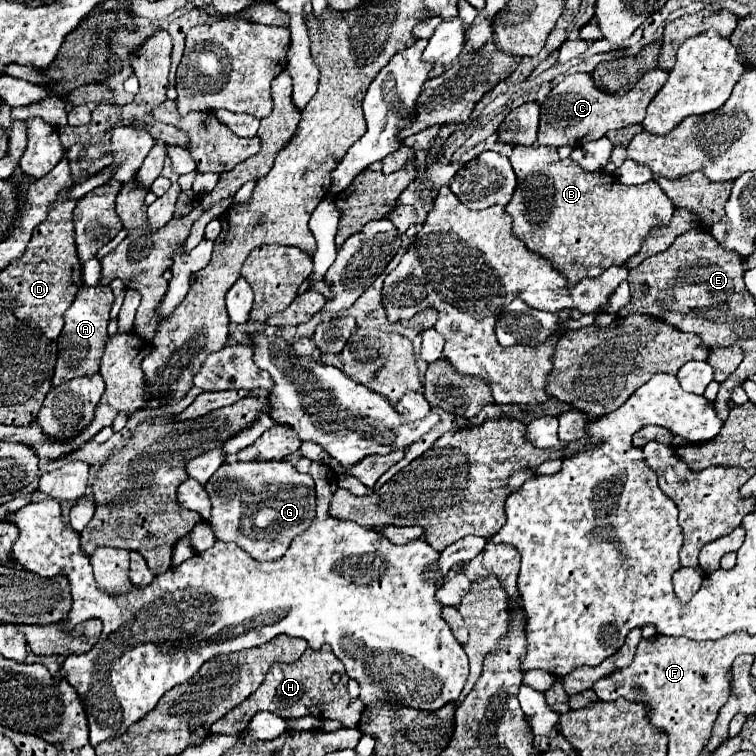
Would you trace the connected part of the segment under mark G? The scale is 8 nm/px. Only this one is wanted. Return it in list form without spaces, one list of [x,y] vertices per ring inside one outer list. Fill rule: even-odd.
[[[235,461],[225,463],[205,485],[213,511],[211,527],[221,541],[241,545],[253,559],[271,561],[285,555],[291,539],[303,533],[315,515],[315,487],[309,475],[297,473],[289,461]],[[247,487],[281,487],[247,493]]]

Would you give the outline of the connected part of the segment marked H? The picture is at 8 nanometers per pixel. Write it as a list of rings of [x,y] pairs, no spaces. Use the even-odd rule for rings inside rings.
[[[323,647],[321,651],[307,649],[303,657],[295,663],[275,663],[261,687],[241,705],[231,709],[223,719],[211,725],[211,733],[221,733],[221,735],[235,735],[247,729],[249,721],[257,711],[271,711],[283,719],[297,719],[297,717],[317,717],[317,719],[339,719],[343,727],[357,727],[363,711],[361,699],[351,699],[347,693],[347,681],[349,675],[345,673],[343,663],[333,655],[331,647]],[[339,673],[341,681],[337,685],[331,683],[331,675]]]

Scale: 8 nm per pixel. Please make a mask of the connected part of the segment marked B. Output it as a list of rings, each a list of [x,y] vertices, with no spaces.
[[[515,145],[509,161],[517,175],[515,193],[505,205],[507,213],[513,217],[513,233],[523,239],[523,243],[531,251],[547,257],[571,285],[575,285],[583,277],[597,277],[613,265],[623,265],[641,249],[641,243],[647,237],[649,229],[659,223],[669,223],[675,211],[673,201],[661,191],[657,181],[643,185],[623,185],[611,173],[587,173],[583,167],[573,163],[573,159],[561,159],[557,149],[551,147]]]

